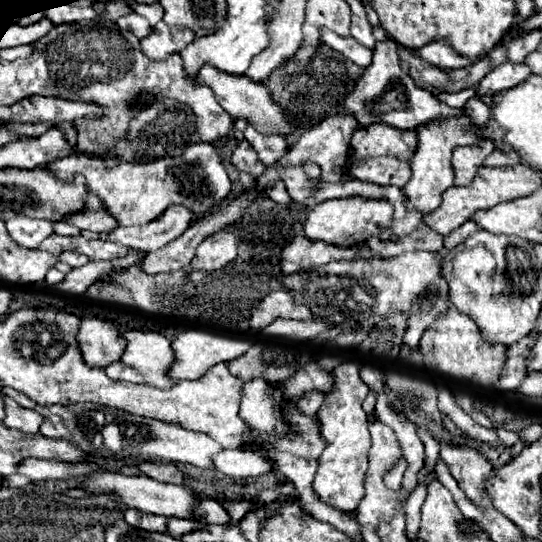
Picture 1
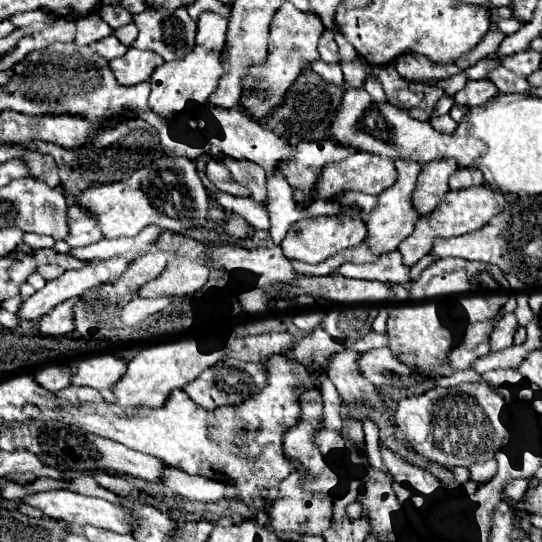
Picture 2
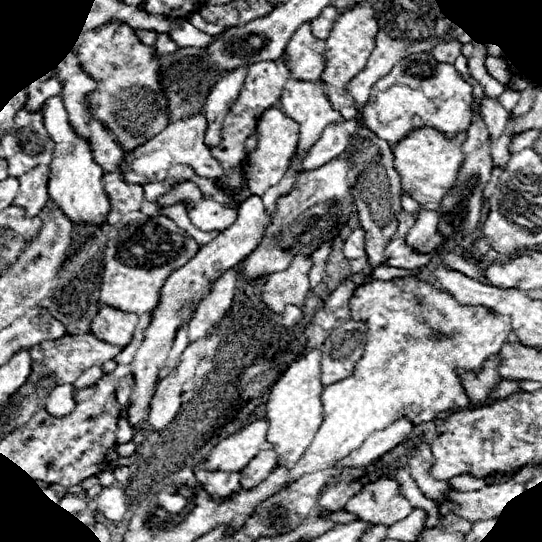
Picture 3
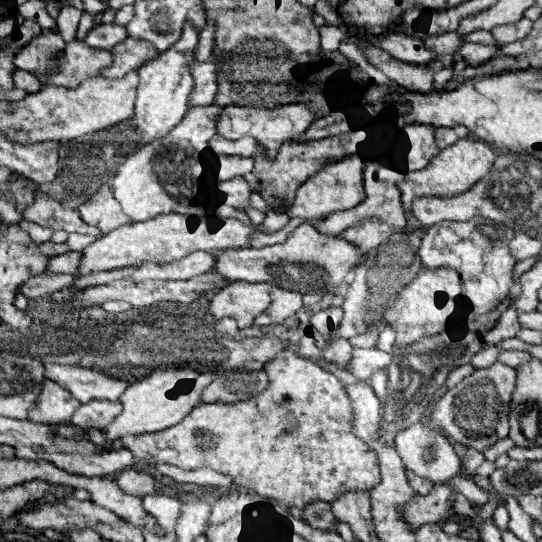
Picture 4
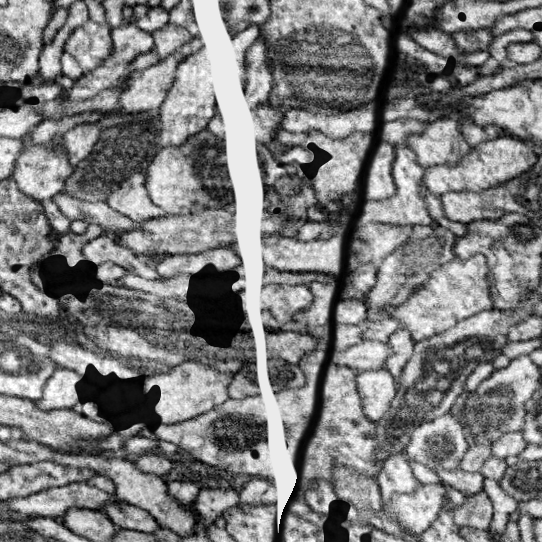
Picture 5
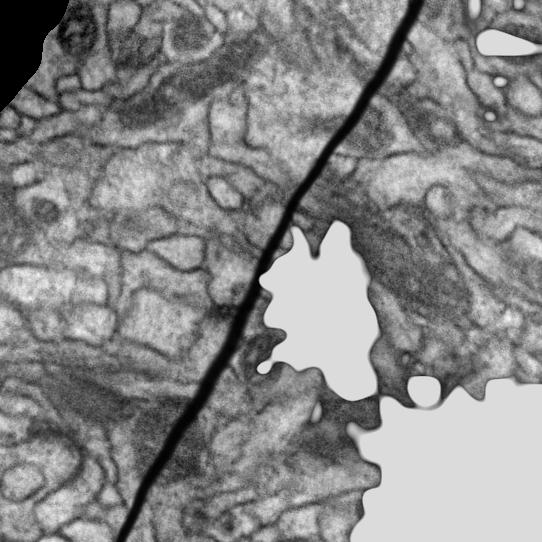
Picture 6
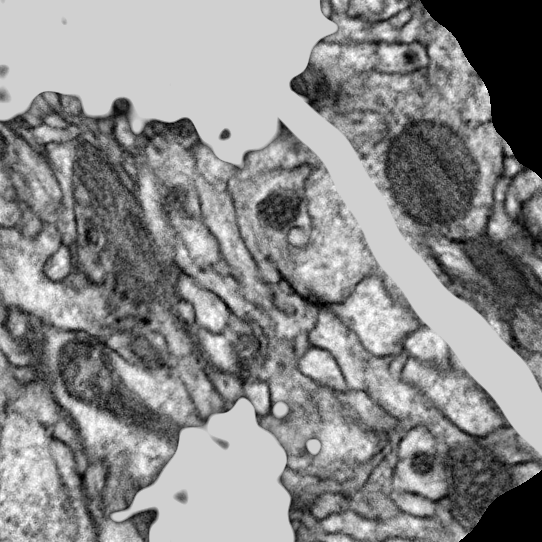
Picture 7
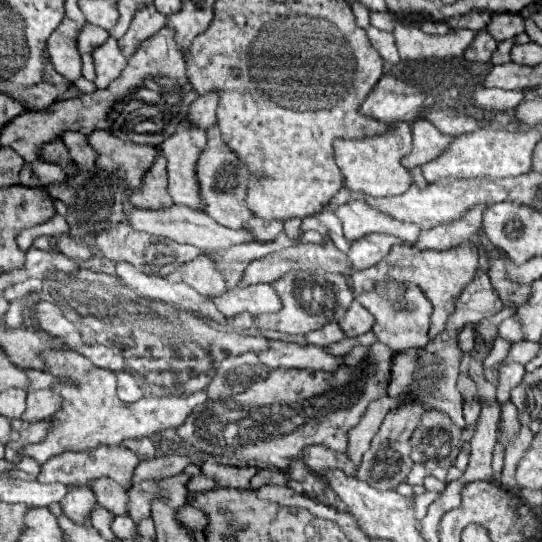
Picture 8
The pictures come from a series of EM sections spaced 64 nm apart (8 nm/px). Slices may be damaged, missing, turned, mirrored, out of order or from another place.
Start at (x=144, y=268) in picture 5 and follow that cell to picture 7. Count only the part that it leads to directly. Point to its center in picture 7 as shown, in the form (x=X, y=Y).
(x=158, y=222)

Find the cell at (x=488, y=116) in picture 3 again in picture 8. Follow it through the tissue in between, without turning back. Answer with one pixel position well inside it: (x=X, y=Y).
(x=500, y=350)

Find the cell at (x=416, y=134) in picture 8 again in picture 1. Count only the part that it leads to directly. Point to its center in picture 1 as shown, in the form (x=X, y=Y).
(x=466, y=160)

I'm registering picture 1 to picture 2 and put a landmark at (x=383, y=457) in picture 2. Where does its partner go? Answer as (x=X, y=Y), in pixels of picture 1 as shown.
(x=427, y=425)

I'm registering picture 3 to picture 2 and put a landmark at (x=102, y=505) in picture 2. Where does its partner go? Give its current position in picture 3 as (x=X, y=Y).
(x=349, y=522)

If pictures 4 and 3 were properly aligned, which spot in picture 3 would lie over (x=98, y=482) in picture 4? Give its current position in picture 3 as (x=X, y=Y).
(x=307, y=518)

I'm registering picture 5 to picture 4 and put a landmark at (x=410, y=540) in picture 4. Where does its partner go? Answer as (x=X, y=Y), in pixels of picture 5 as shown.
(x=416, y=535)

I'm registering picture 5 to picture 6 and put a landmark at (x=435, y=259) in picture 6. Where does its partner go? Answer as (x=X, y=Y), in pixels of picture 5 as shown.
(x=108, y=336)

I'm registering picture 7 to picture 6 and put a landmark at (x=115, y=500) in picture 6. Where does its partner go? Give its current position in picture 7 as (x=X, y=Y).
(x=509, y=159)

